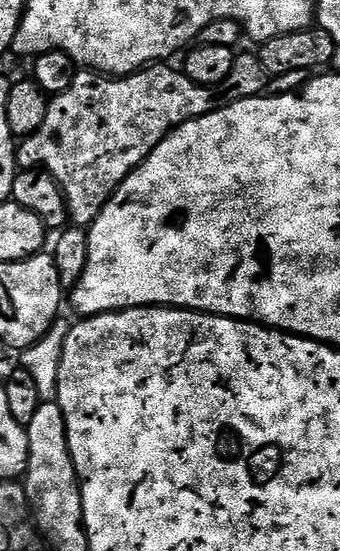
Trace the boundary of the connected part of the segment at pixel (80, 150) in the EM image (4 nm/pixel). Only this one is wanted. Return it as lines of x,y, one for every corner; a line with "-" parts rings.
241,51
236,57
234,66
230,66
230,74
226,74
222,82
209,88
194,82
179,67
164,67
168,66
145,66
139,72
133,72
131,76
115,78
91,70
77,71
71,86
65,92
55,93
49,99
46,122
42,122
42,126
38,126
34,134
19,141
17,165
21,169
41,168
56,179
64,192
64,201
68,204
73,225
91,226
116,187
180,124
210,114
227,104
263,96
270,84
266,66
262,66
260,57
255,51
244,53

